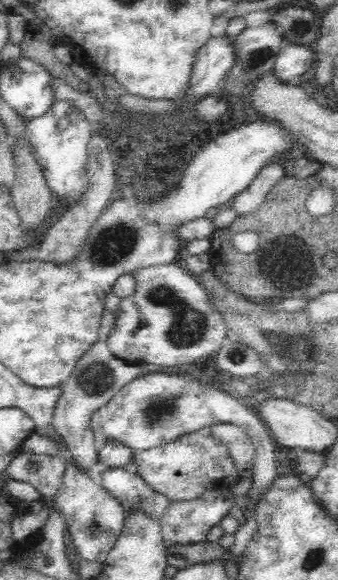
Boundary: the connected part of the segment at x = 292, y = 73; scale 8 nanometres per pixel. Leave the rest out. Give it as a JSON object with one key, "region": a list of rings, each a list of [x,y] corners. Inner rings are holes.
{"region":[[[283,45],[281,53],[277,55],[277,63],[273,67],[275,75],[283,81],[297,81],[297,77],[301,77],[303,73],[307,73],[307,69],[313,65],[313,45]]]}

